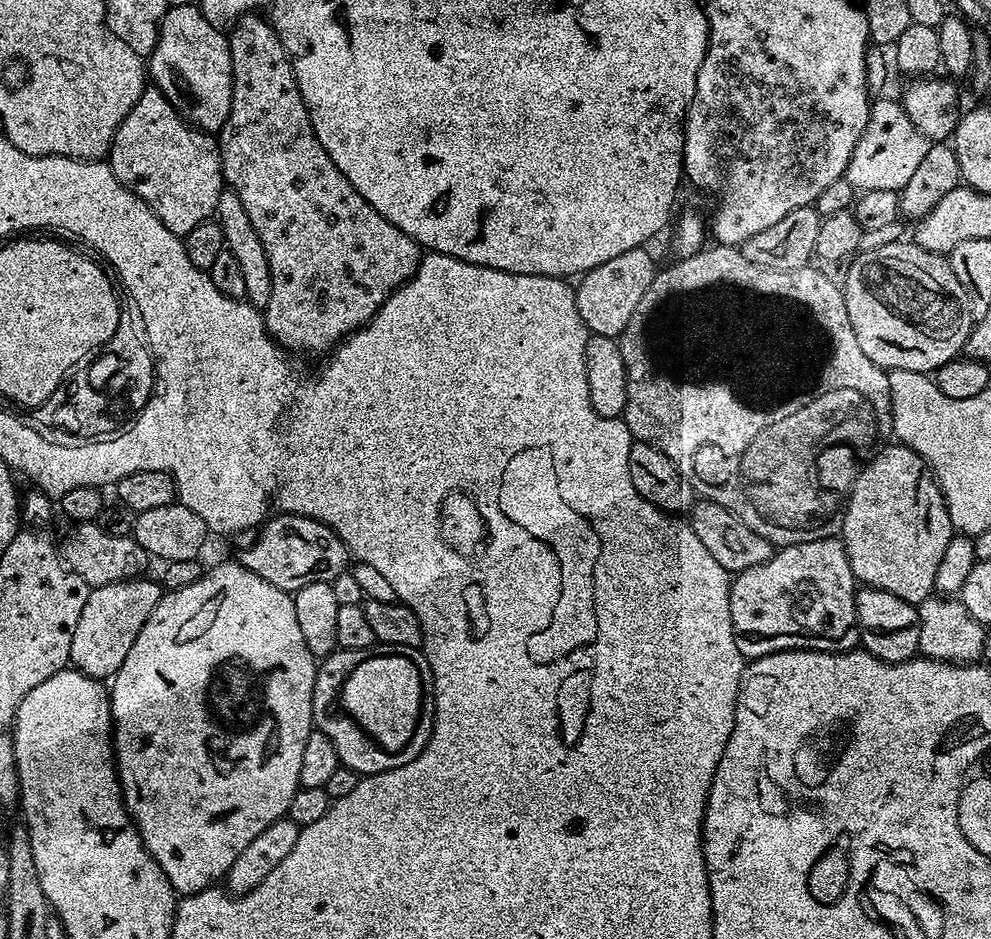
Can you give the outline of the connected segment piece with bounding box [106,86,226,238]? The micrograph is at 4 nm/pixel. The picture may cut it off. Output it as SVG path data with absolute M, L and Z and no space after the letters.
M154 86L145 87L142 98L138 98L138 102L130 110L130 114L126 114L126 118L122 118L122 126L118 126L118 130L114 134L114 138L112 139L112 149L107 154L106 163L108 163L108 165L114 170L118 182L128 185L138 198L142 198L146 202L146 206L150 206L150 210L154 210L154 214L158 214L162 226L166 226L166 230L170 230L175 236L181 238L187 236L190 230L194 230L194 226L198 226L198 222L213 219L216 207L218 206L220 193L225 191L226 188L224 175L222 174L220 146L217 137L189 123L181 112L169 102L166 98L166 94L162 94Z

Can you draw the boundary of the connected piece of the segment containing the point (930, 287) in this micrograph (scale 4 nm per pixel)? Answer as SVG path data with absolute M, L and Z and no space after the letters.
M896 240L893 244L878 245L872 253L861 251L848 266L848 273L842 279L846 314L850 314L850 326L854 326L854 338L858 338L862 354L870 362L885 370L934 374L964 352L964 344L972 333L974 309L969 291L958 274L954 274L947 255L926 250L915 242L903 244Z

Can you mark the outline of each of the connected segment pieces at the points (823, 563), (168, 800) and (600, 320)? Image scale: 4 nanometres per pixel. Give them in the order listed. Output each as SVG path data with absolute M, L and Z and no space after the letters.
M831 536L814 542L785 544L773 551L772 557L750 570L735 573L731 581L730 618L737 633L741 656L755 658L785 652L795 648L809 648L812 652L850 652L858 644L856 623L856 593L858 581L850 570L843 539Z
M239 562L216 564L209 567L198 582L182 586L182 590L165 591L154 614L146 618L146 626L134 638L126 662L110 680L112 697L112 747L116 749L116 775L120 778L120 792L124 796L124 807L140 831L146 850L162 866L162 874L170 886L181 897L201 892L219 885L234 866L234 858L270 826L270 822L281 819L290 806L290 798L300 789L302 772L302 753L306 738L314 730L312 722L312 703L314 702L314 682L316 681L317 657L310 654L310 646L302 639L298 626L298 614L294 611L293 593L278 590L266 578L258 578Z
M644 246L626 250L626 254L618 254L618 258L610 258L610 262L602 262L602 266L594 266L579 277L575 285L578 314L582 314L582 322L591 335L618 338L626 330L634 310L638 310L638 302L642 302L642 294L650 290L650 282L654 282L658 271L648 250Z

